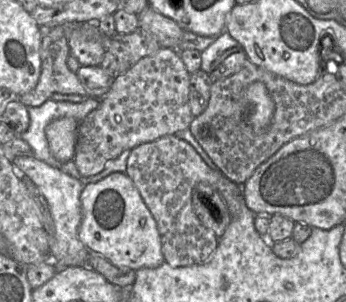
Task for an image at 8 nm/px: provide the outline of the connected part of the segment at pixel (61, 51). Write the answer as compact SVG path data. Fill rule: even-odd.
M40 26L41 73L36 87L21 96L19 102L27 107L42 105L52 94L77 94L93 97L67 66L69 46L62 26Z

